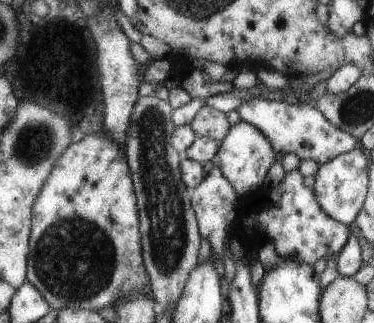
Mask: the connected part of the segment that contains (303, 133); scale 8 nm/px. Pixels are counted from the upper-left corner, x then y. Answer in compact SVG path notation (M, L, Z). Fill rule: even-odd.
M250 98L236 108L242 121L254 125L270 141L277 154L292 153L299 160L310 158L318 165L334 159L358 146L358 140L348 133L336 128L328 119L310 103L286 103L279 101Z

